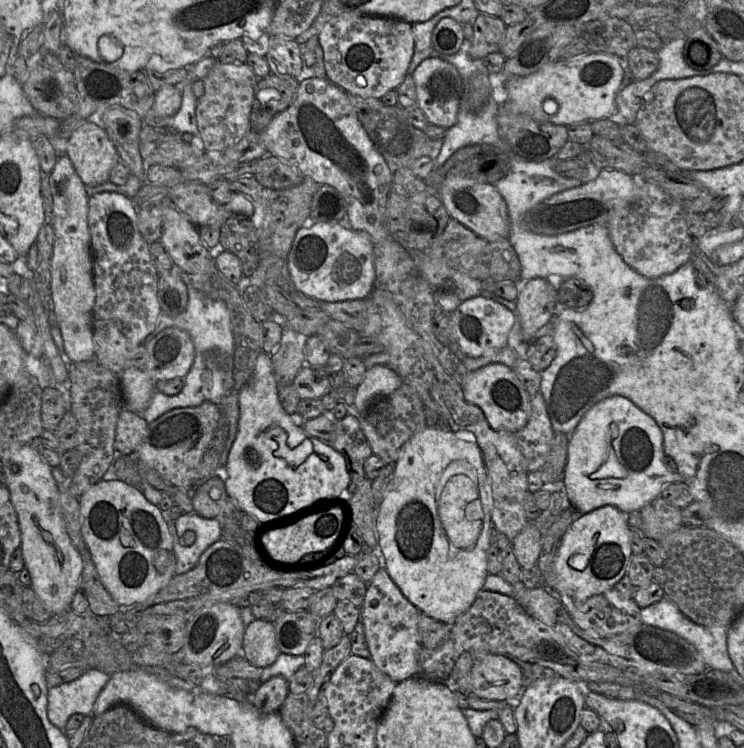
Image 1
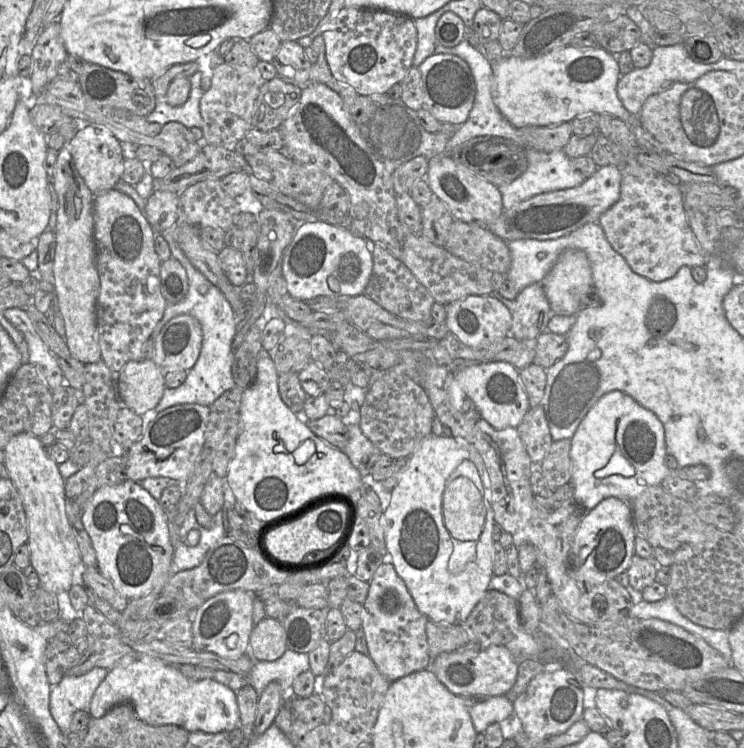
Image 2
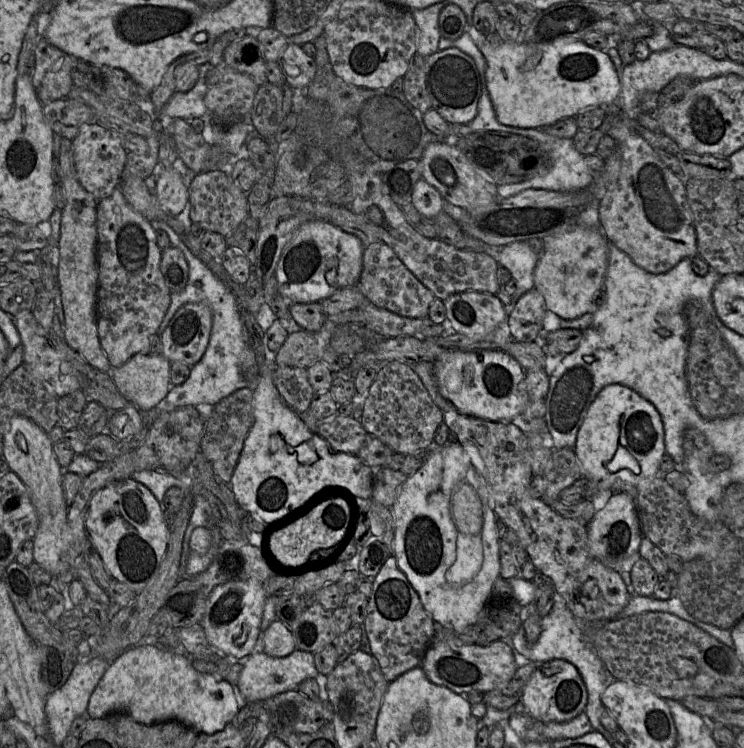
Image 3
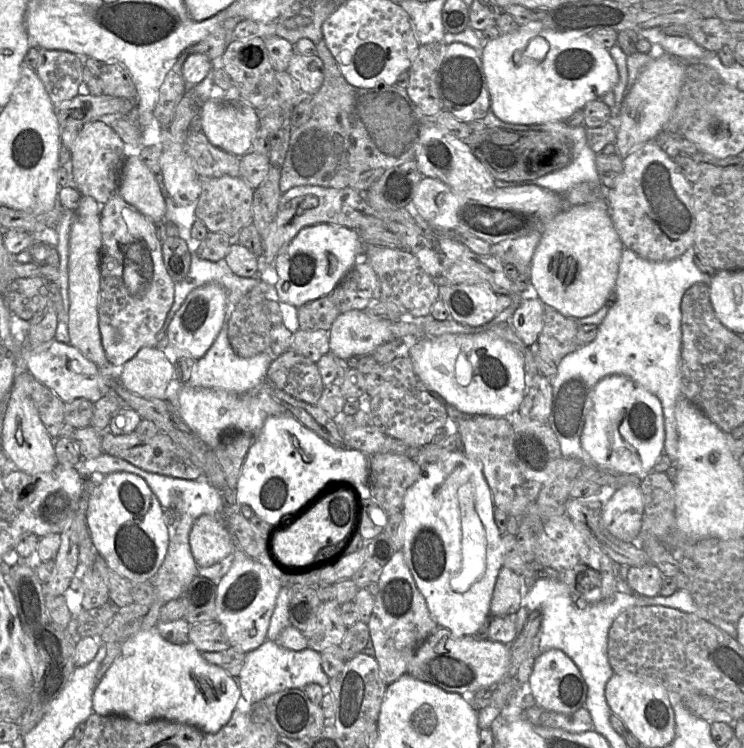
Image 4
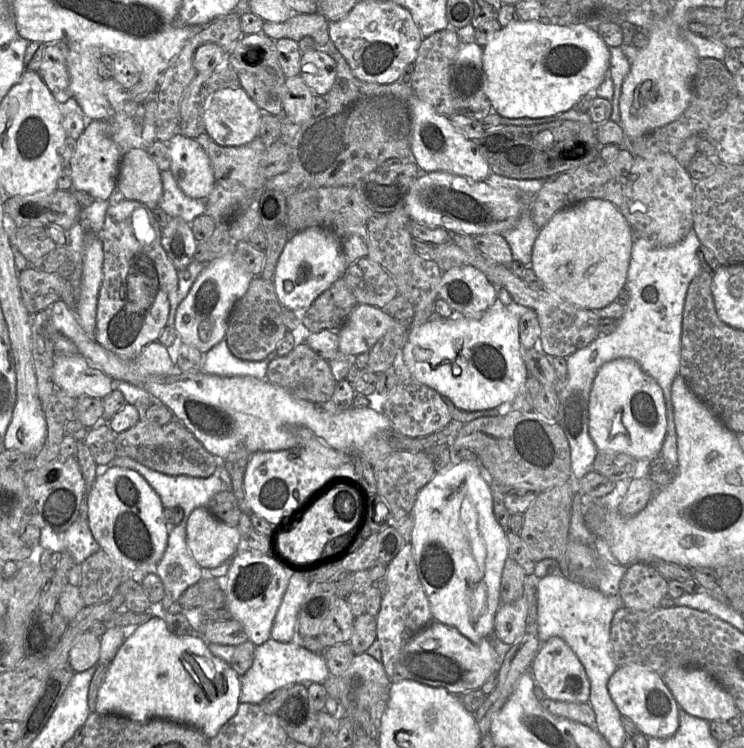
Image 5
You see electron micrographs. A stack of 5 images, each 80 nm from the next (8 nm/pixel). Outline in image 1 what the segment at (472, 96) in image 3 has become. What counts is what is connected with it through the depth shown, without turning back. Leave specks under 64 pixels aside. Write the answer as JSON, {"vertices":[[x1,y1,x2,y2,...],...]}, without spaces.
{"vertices":[[431,56,418,66,413,80,418,108,424,113,429,123,445,130,454,126,458,119,463,97,463,79,457,69,444,58]]}

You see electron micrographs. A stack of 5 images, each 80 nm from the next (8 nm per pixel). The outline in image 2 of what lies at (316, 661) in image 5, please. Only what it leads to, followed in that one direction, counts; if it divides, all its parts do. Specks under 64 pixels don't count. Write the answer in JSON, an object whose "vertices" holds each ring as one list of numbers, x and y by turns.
{"vertices":[[288,649,275,661,254,661,247,680,257,693,262,692,270,682,278,682,284,693,290,693,295,678,309,669,308,653]]}

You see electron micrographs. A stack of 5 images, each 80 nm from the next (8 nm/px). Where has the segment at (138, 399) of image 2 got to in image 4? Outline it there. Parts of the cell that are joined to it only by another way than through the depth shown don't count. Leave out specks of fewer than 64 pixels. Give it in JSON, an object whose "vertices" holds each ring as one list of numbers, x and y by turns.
{"vertices":[[143,347,138,353,114,374,118,382,130,392,144,398,155,398,176,402,179,388,186,383,180,383,174,378,174,365,164,350,157,347]]}

